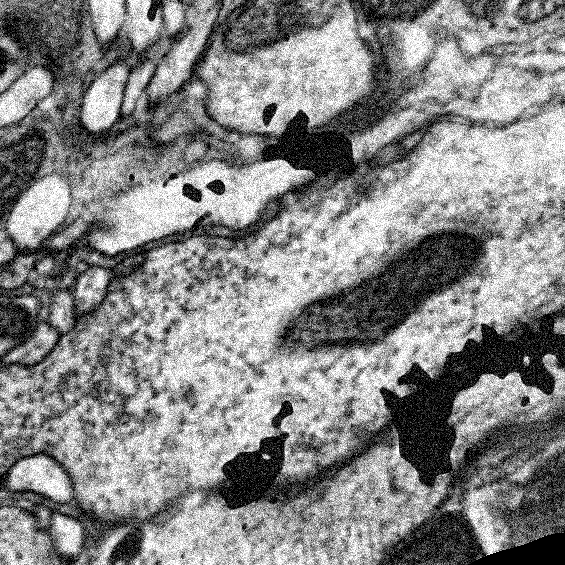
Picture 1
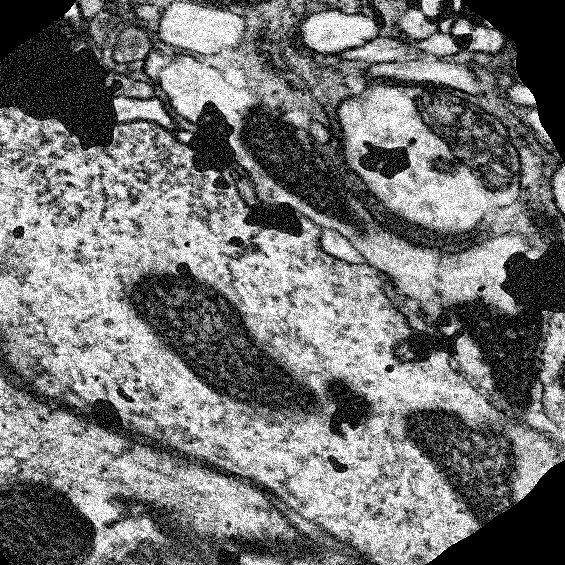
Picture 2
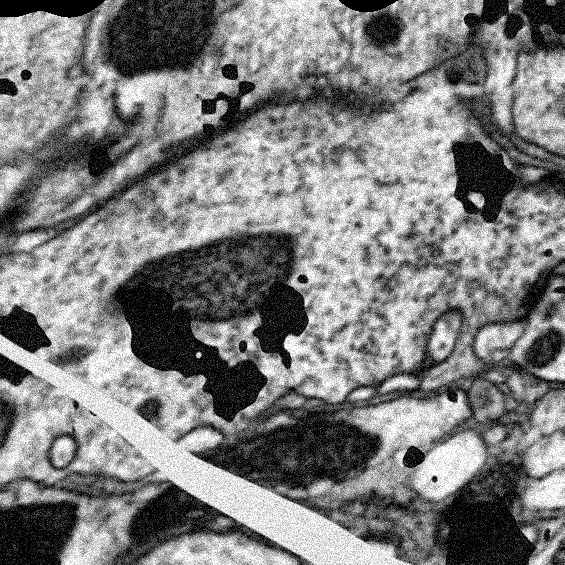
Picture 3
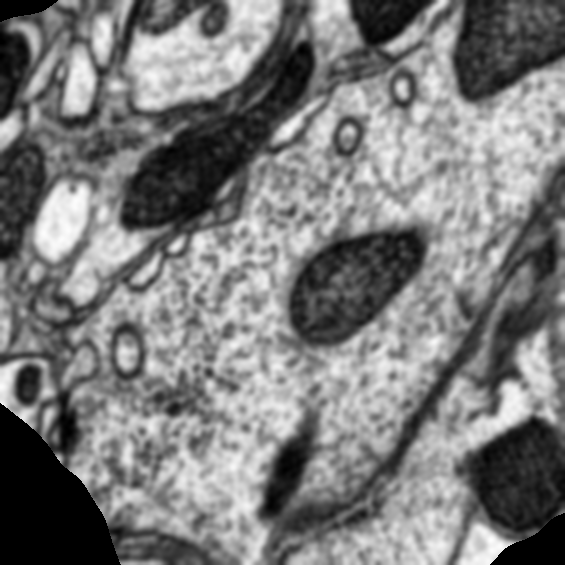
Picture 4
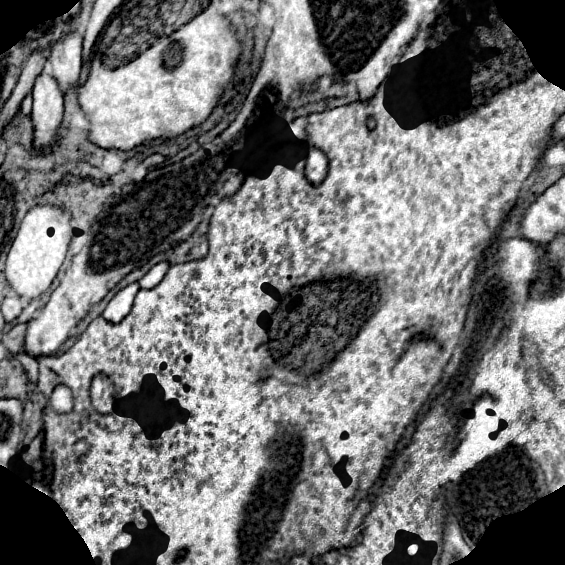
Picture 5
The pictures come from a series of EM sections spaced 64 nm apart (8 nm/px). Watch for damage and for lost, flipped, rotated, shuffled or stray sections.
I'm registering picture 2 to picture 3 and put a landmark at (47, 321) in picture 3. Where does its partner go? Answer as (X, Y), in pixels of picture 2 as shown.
(326, 438)

